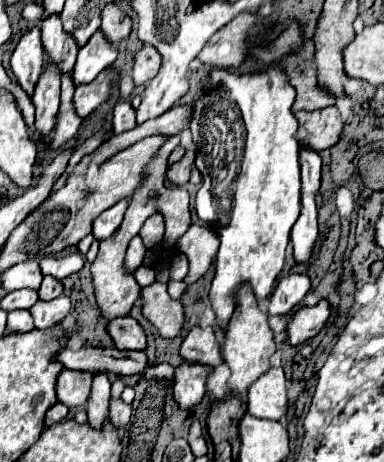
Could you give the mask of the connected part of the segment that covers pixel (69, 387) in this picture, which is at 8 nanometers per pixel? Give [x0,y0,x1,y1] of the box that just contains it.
[55,370,91,410]

